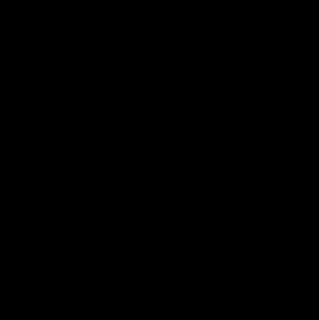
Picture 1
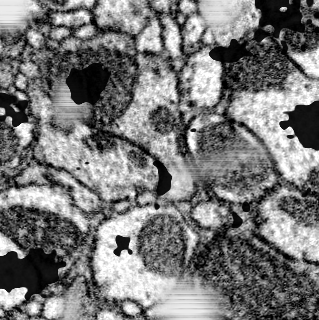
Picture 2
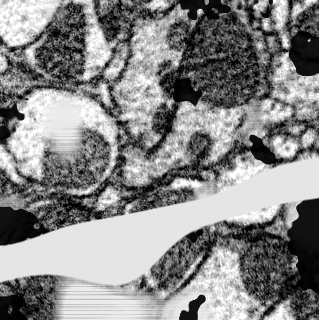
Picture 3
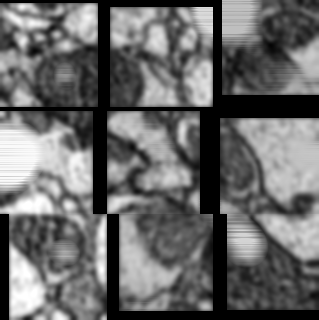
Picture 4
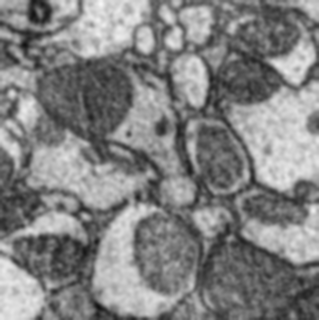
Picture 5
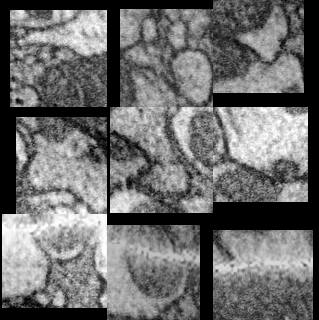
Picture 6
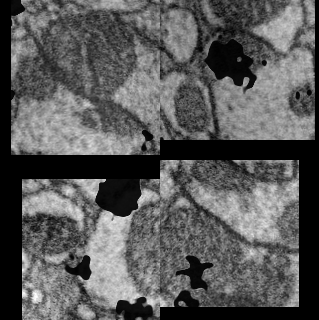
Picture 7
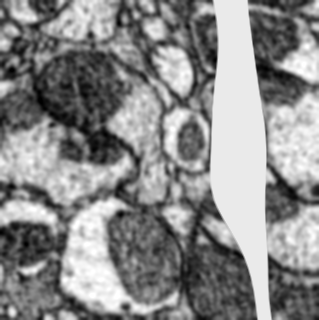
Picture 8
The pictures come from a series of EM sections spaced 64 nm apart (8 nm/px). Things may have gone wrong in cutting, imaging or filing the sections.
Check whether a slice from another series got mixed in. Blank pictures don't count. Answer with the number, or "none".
none

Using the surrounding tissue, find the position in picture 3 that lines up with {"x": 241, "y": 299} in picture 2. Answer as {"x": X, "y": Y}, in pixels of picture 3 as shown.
{"x": 46, "y": 280}

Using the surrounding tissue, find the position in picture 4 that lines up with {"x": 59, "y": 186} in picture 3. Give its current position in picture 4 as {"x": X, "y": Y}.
{"x": 201, "y": 241}

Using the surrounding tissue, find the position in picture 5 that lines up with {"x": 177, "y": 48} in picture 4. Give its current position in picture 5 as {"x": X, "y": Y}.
{"x": 165, "y": 50}

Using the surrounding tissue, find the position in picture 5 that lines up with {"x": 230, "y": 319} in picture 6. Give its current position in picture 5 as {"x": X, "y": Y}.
{"x": 231, "y": 314}

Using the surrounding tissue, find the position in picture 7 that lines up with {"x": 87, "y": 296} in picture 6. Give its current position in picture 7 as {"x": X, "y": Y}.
{"x": 68, "y": 302}

